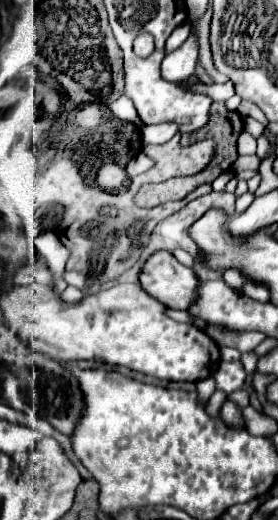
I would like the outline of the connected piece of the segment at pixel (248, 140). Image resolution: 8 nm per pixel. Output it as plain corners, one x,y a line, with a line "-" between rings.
244,130
243,134
239,136
239,152
245,154
245,150
252,150
252,153
256,154
257,140

